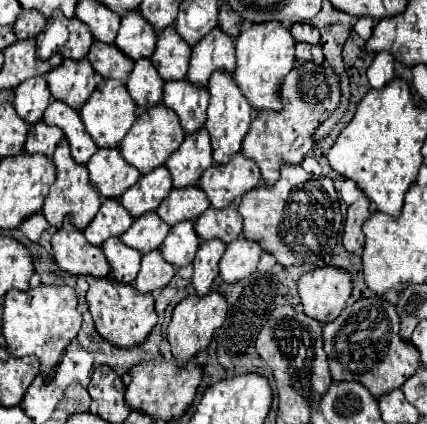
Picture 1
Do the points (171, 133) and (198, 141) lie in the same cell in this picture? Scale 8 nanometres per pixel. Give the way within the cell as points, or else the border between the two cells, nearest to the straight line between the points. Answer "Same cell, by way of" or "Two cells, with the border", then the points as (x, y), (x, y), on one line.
Two cells, with the border (165, 165), (165, 163), (168, 161), (168, 158), (174, 153), (174, 150), (177, 150), (180, 147), (180, 144), (184, 141), (184, 136), (187, 133)

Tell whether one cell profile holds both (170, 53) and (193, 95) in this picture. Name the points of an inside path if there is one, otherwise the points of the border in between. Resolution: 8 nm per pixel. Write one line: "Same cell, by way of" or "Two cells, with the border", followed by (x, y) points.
Two cells, with the border (165, 81), (176, 81), (186, 77)

